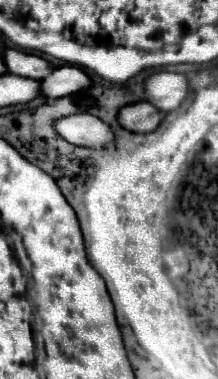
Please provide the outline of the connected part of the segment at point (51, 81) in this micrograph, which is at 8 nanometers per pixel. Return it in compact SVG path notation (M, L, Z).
M60 66L54 68L44 80L42 80L42 88L44 88L44 96L46 98L62 98L62 96L70 96L70 94L78 94L82 90L88 90L92 86L92 80L88 78L86 72L82 72L76 66Z

